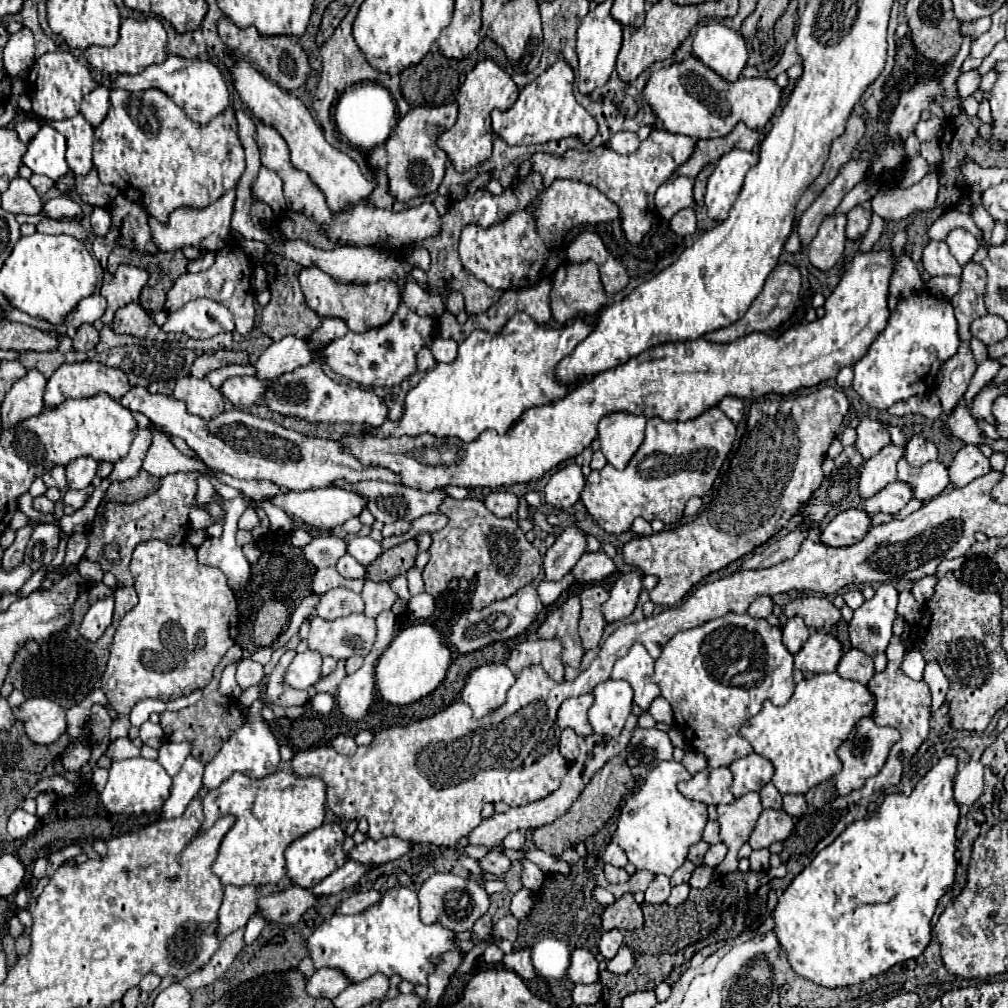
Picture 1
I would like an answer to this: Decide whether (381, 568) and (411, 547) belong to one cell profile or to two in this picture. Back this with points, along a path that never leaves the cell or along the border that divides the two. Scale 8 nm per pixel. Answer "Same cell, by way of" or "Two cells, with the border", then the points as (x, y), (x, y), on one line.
Same cell, by way of (394, 557)

